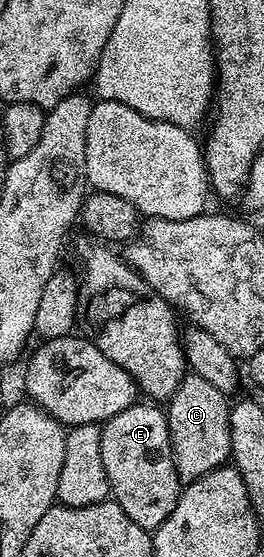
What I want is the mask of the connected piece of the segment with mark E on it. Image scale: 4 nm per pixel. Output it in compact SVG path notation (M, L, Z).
M147 405L151 406L130 406L102 423L101 464L105 464L105 476L109 476L110 497L133 524L141 524L141 528L153 532L173 512L181 483L166 413L158 405Z

